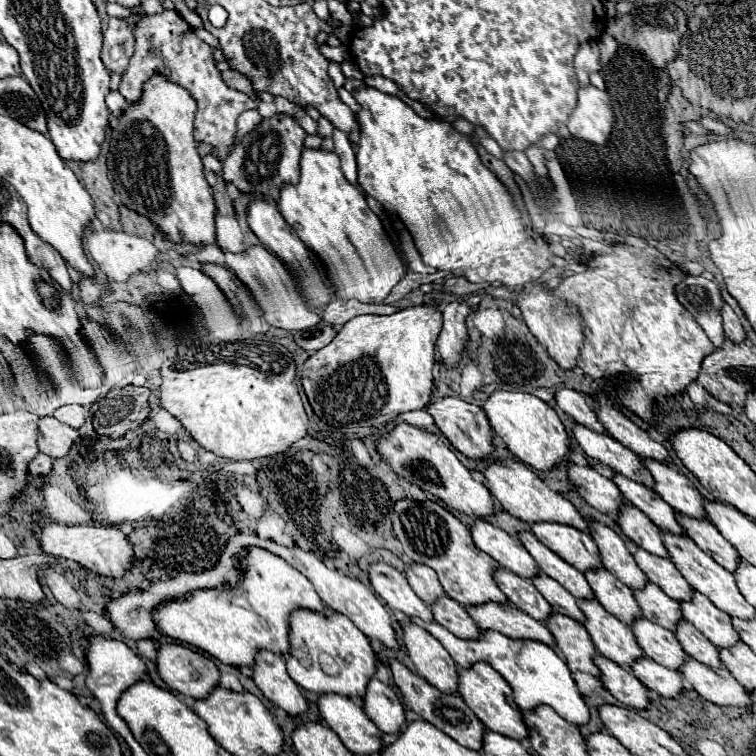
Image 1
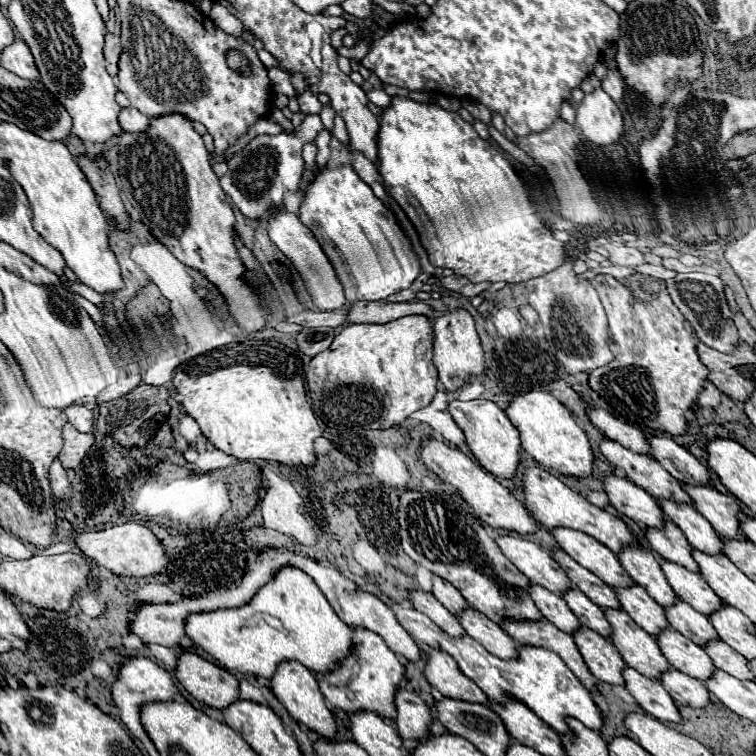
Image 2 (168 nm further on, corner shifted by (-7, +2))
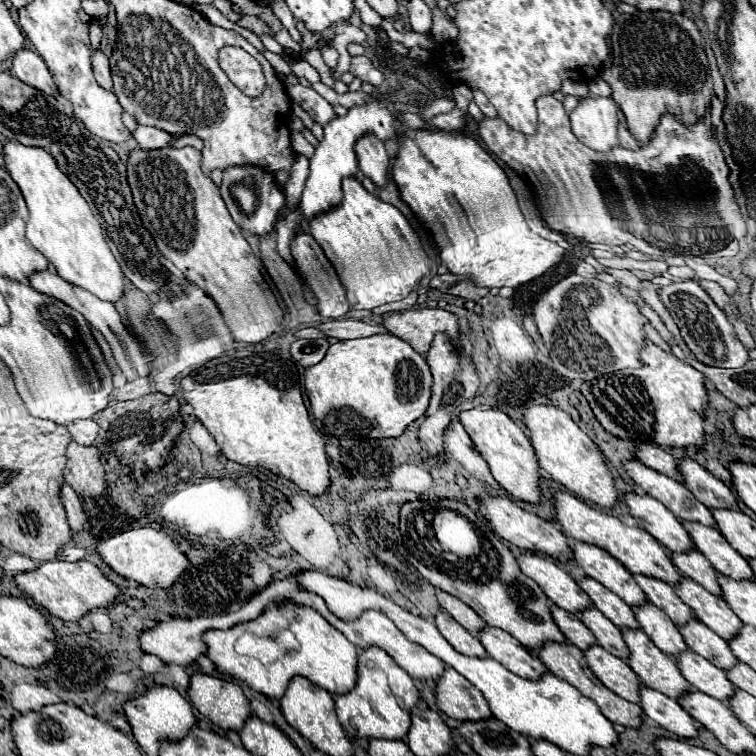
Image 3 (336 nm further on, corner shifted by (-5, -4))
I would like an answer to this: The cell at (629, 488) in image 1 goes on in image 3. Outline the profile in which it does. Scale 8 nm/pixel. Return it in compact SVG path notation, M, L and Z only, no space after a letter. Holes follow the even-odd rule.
M681 522L689 532L695 548L711 562L711 566L725 576L735 580L753 580L753 572L747 560L729 546L729 542L719 534L717 528L705 526L701 522Z

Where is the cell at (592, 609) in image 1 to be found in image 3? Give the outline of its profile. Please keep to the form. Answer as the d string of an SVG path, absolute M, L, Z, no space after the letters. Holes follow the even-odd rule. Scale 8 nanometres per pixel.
M623 628L621 634L629 648L627 664L645 686L673 698L691 690L691 684L681 676L675 658L663 654L641 628Z

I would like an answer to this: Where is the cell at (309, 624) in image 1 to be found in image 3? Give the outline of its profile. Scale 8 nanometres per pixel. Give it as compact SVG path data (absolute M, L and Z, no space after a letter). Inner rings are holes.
M369 646L357 658L357 682L345 694L333 694L335 712L347 736L355 738L389 738L401 740L409 730L409 712L419 700L413 678L381 648Z

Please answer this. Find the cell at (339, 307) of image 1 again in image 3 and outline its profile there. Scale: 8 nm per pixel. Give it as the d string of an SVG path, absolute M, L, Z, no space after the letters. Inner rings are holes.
M411 308L403 312L393 312L383 318L381 326L389 334L411 344L419 344L425 340L425 348L415 348L419 354L425 354L429 350L437 332L449 334L453 340L459 338L457 316L441 308Z

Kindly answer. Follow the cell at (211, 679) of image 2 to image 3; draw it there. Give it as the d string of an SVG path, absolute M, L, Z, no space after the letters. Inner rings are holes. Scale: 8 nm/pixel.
M193 672L187 692L193 706L219 728L239 732L251 716L249 700L235 682Z

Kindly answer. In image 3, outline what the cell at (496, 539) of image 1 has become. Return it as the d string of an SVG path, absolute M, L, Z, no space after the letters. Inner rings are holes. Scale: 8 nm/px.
M525 552L525 554L517 556L517 562L519 562L521 572L525 576L529 576L531 580L535 580L541 586L541 590L545 592L545 596L553 604L561 606L563 610L577 614L577 612L583 612L587 606L591 606L589 596L553 560L541 556L541 554Z

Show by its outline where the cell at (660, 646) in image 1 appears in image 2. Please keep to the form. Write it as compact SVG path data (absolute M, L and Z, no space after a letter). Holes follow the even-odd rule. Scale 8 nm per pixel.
M673 628L663 630L657 636L657 642L663 656L679 672L697 680L707 680L715 672L715 664L711 662L707 652L689 638L685 638L683 634L679 634L677 630Z

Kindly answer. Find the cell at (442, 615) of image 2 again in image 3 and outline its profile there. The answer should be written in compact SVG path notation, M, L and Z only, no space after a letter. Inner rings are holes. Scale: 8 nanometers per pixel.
M439 610L435 614L435 624L439 628L439 632L443 634L443 638L461 654L467 656L485 656L485 648L481 646L481 642L471 636L461 624L457 624L447 612Z

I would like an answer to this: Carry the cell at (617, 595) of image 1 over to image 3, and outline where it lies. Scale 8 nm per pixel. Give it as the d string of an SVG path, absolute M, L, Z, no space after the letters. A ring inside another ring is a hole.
M645 602L641 606L633 606L633 612L641 630L661 652L677 656L679 652L687 650L687 644L683 642L679 628L665 616L663 610L653 606L651 602Z

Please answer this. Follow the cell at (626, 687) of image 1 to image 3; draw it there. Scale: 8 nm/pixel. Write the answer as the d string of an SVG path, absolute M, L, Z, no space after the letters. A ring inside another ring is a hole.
M641 686L639 690L641 694L641 710L655 720L661 728L673 732L679 738L695 738L697 736L697 728L693 718L677 704L677 700L649 688L649 686Z

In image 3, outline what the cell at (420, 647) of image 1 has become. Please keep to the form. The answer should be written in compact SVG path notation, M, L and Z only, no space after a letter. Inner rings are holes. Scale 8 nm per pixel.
M445 666L435 686L437 706L455 720L483 720L491 716L487 700L457 670Z

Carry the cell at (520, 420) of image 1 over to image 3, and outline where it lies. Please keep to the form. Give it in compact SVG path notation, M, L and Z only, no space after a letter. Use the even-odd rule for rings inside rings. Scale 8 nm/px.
M537 404L529 406L523 412L525 428L529 430L529 440L535 448L539 466L547 470L555 482L563 484L567 490L571 490L575 496L589 500L601 508L615 506L617 502L617 490L613 484L613 476L607 470L607 464L601 458L599 448L593 444L593 440L573 422L573 418L561 410L559 406L551 404Z

